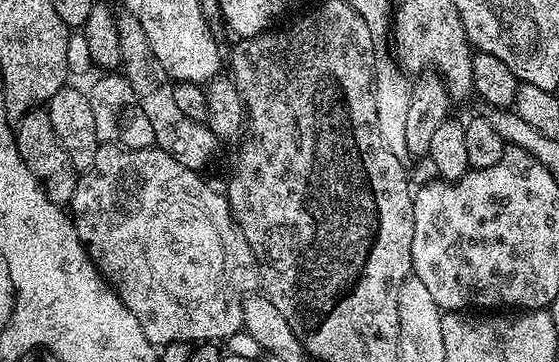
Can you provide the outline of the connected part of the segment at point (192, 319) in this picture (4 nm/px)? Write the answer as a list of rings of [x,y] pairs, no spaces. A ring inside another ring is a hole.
[[[105,143],[100,146],[95,164],[82,172],[77,181],[77,189],[69,204],[69,214],[75,225],[77,237],[87,248],[88,257],[95,263],[95,268],[103,274],[112,291],[119,294],[119,300],[127,306],[129,313],[137,317],[141,324],[141,333],[152,345],[186,341],[226,341],[233,333],[244,330],[242,307],[243,301],[260,286],[259,269],[251,247],[245,237],[239,234],[235,219],[231,215],[231,207],[227,203],[226,194],[222,190],[214,191],[203,180],[204,176],[197,171],[190,171],[185,165],[173,161],[169,153],[160,151],[158,147],[142,147],[132,151],[129,147],[120,147],[118,143]]]

